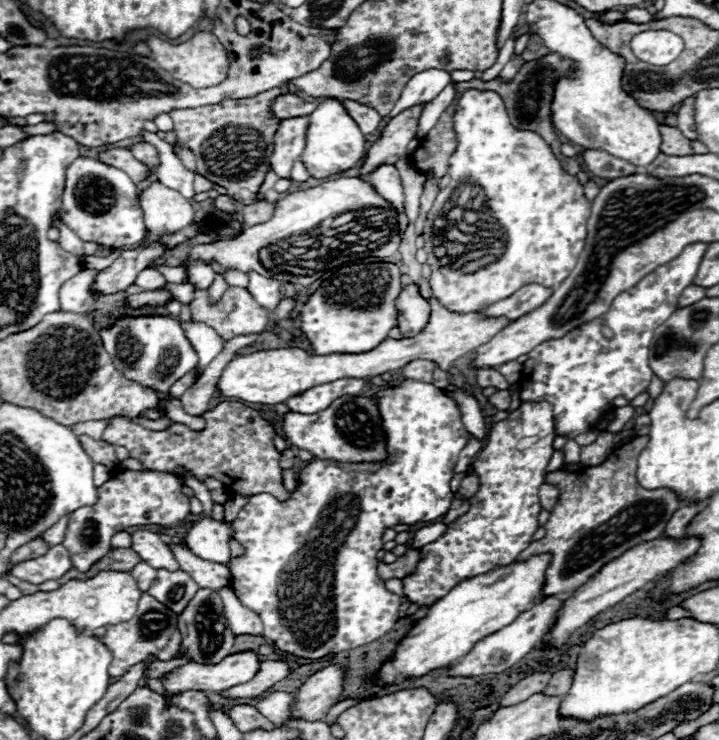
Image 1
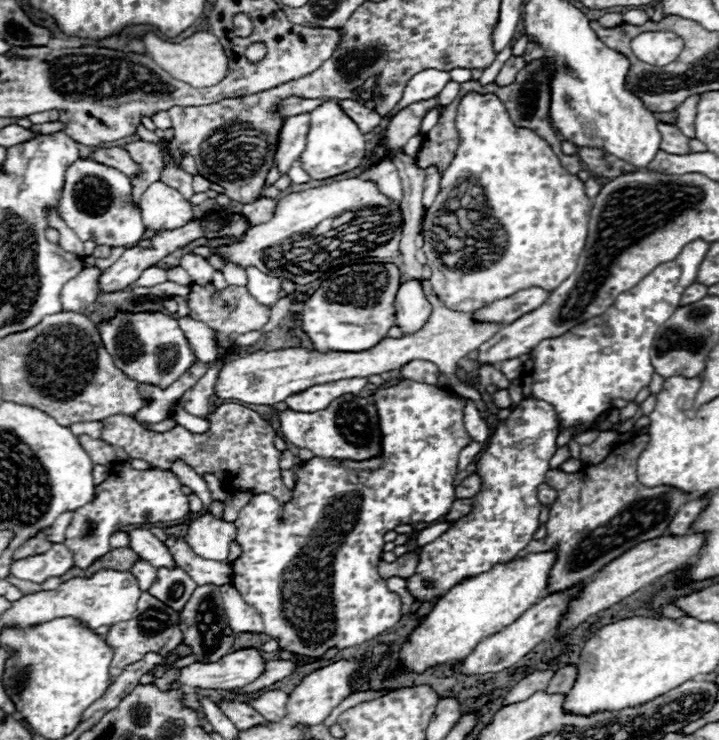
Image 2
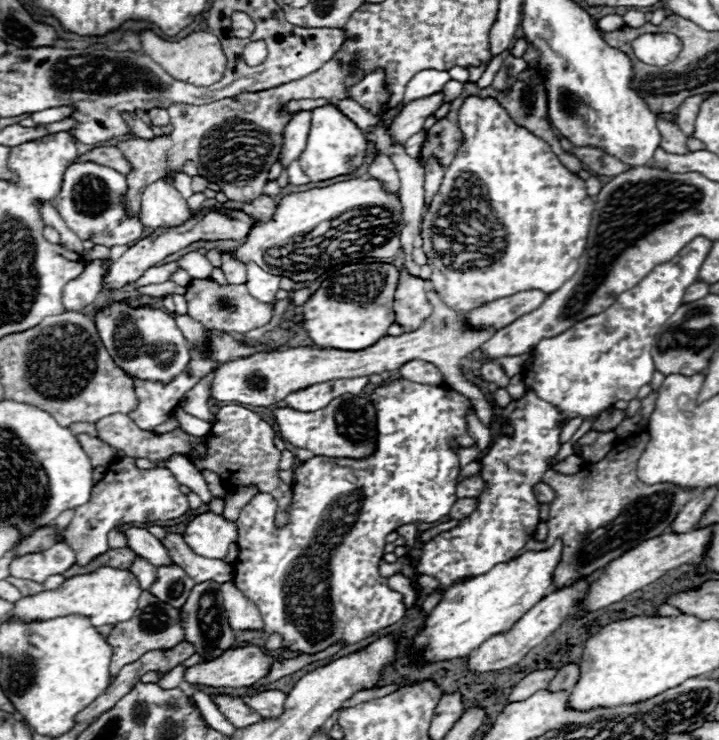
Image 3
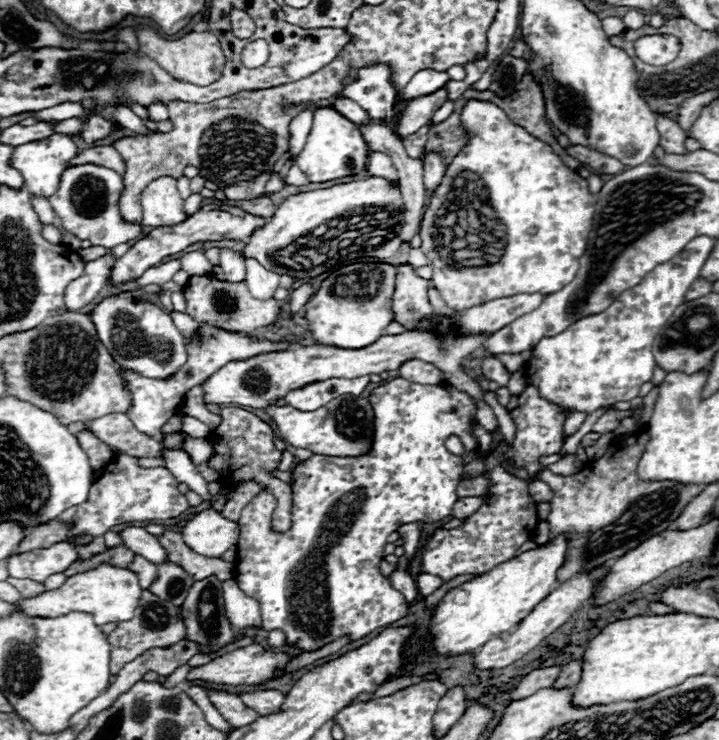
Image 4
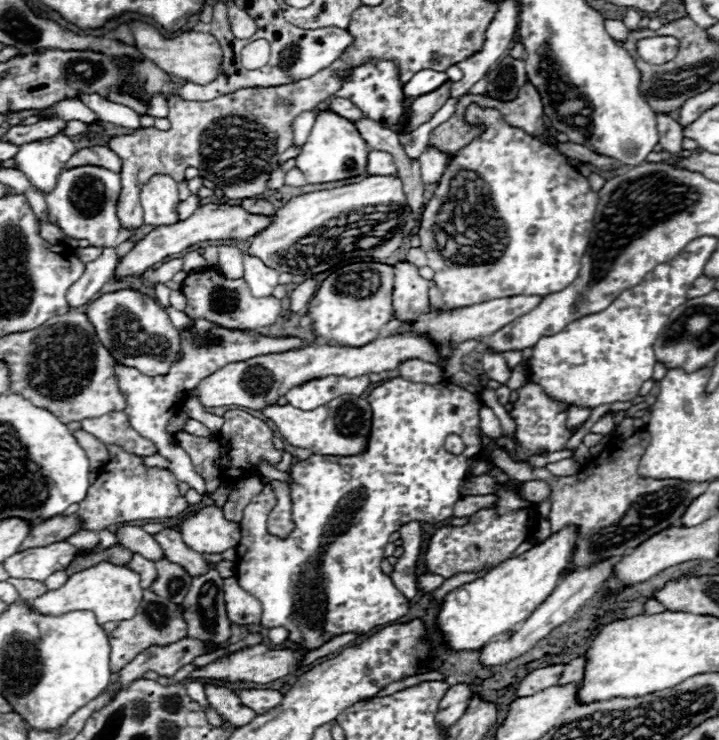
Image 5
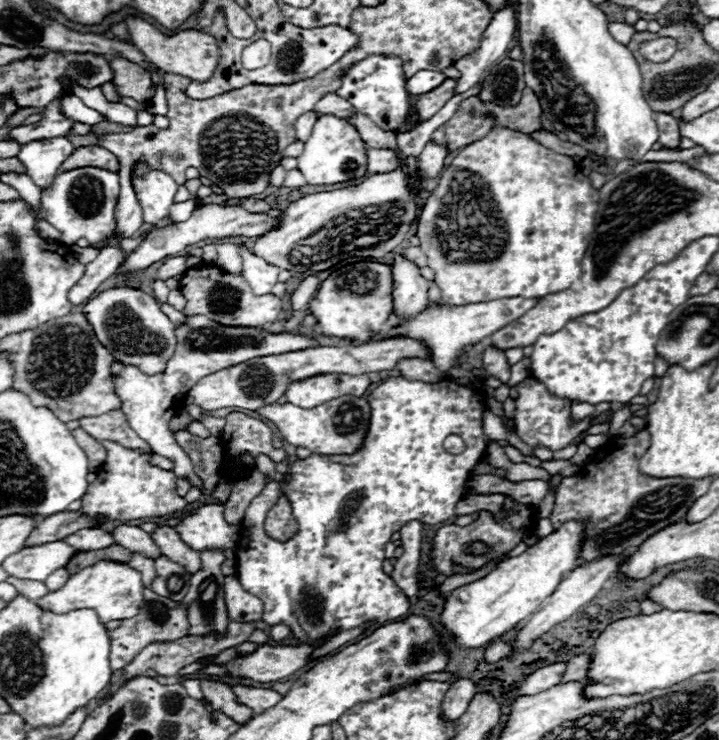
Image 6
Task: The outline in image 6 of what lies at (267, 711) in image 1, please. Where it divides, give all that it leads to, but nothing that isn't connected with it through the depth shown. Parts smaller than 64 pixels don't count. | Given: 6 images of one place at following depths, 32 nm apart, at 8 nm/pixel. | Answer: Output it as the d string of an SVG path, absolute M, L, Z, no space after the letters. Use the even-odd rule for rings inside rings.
M234 686L234 694L242 704L254 710L254 714L262 714L264 710L276 706L282 696L276 690L266 690L266 688L250 688L250 686Z

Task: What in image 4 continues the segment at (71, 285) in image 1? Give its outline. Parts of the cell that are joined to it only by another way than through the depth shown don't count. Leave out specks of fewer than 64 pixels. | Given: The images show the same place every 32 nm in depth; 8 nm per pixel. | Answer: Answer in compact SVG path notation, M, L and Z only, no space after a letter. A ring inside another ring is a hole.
M110 250L106 256L88 262L84 274L72 280L64 290L64 304L68 306L68 310L80 310L90 302L94 302L96 294L102 290L104 282L108 280L112 266L114 266L114 258Z

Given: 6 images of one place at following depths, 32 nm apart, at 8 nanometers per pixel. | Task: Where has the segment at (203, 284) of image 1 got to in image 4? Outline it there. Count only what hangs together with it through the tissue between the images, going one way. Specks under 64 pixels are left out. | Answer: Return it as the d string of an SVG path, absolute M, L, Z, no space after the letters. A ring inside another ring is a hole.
M188 252L180 258L182 270L186 270L190 276L204 276L212 272L212 264L206 260L202 252Z

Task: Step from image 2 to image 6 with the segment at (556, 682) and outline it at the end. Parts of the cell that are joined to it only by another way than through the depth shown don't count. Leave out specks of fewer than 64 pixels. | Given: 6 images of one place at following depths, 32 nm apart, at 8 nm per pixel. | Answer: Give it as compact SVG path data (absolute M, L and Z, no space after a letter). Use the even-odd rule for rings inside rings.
M578 654L574 656L568 664L566 664L566 672L562 676L562 684L566 682L576 682L576 680L584 680L586 672L588 672L588 664L590 664L590 656L588 654Z

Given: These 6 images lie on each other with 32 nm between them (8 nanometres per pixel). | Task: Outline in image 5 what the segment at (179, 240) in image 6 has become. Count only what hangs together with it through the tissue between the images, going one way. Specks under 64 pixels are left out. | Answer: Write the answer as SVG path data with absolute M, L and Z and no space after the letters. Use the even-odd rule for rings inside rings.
M206 204L200 206L188 220L178 222L176 226L160 226L154 228L150 234L146 234L126 256L118 260L118 266L114 270L114 276L128 278L128 276L140 276L148 268L152 268L156 262L164 260L166 256L178 254L190 244L204 242L204 240L224 240L224 238L234 238L234 240L248 240L250 236L258 234L270 224L270 216L256 216L248 214L240 206L226 206L226 204Z

